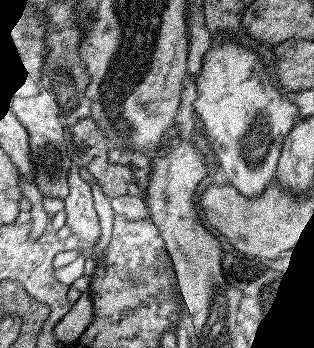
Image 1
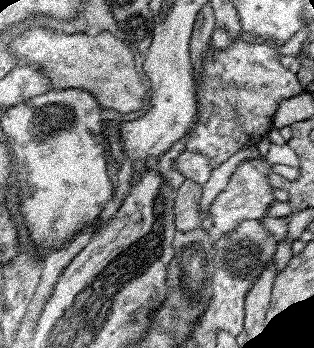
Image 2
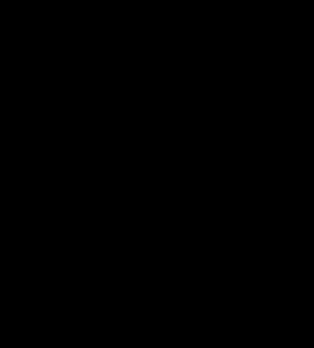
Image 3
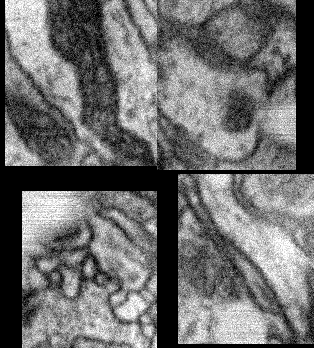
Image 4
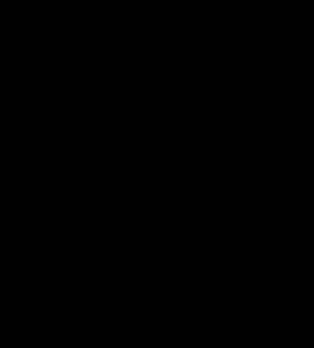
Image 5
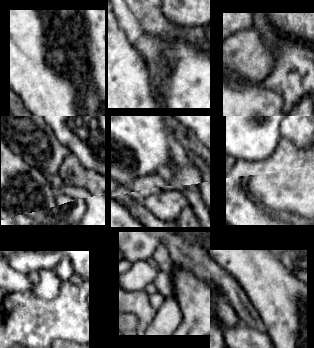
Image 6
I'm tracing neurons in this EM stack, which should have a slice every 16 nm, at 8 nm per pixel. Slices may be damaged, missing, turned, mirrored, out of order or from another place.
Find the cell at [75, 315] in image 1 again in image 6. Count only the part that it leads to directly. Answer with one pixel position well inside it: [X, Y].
[169, 319]

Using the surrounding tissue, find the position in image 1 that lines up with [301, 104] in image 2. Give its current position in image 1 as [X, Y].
[70, 331]

